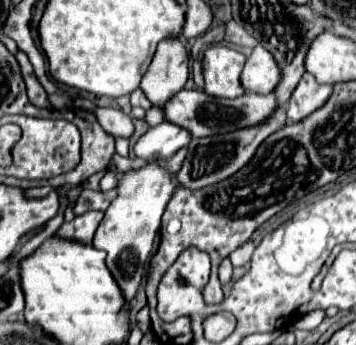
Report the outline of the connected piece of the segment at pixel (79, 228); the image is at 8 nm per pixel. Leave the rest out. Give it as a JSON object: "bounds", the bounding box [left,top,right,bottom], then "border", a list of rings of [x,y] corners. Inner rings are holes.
{"bounds":[58,211,104,243],"border":[[[86,211],[84,215],[76,217],[74,221],[64,223],[58,229],[58,235],[70,237],[70,239],[78,239],[78,241],[84,241],[84,243],[90,243],[102,219],[104,219],[104,211]]]}

